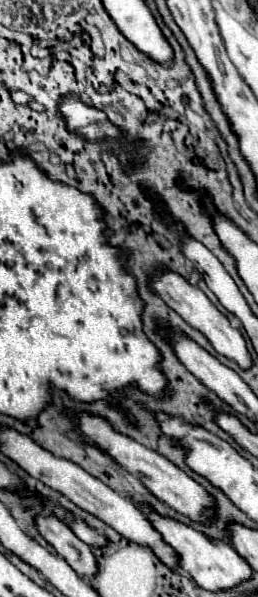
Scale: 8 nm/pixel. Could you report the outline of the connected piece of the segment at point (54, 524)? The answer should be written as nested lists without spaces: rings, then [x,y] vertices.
[[[37,514],[35,516],[35,528],[57,550],[57,554],[67,560],[67,564],[77,574],[93,576],[97,572],[91,546],[87,546],[83,540],[79,540],[75,536],[75,532],[65,522],[55,518],[53,514],[47,514],[47,516]]]

